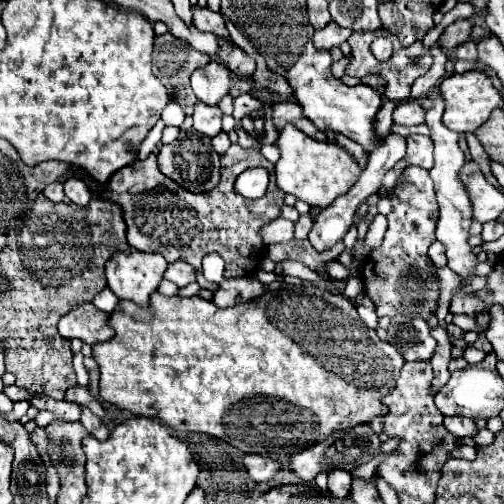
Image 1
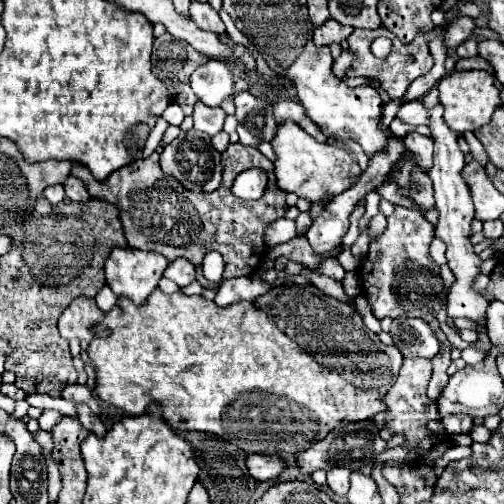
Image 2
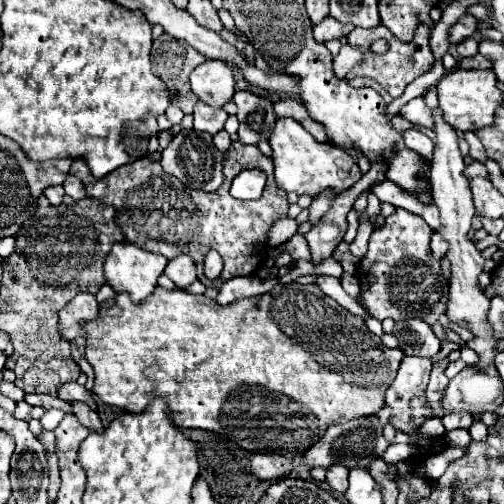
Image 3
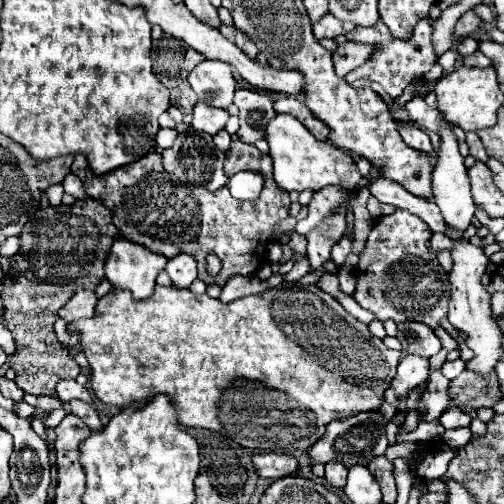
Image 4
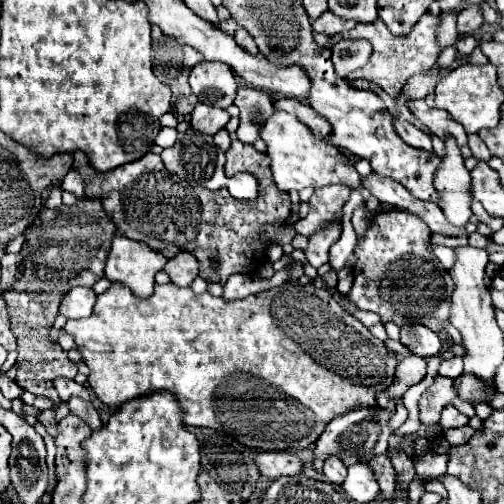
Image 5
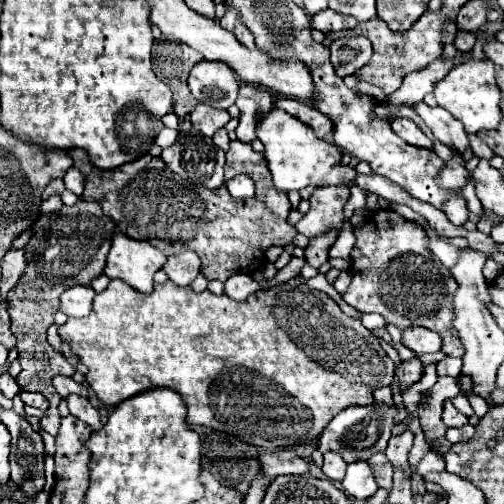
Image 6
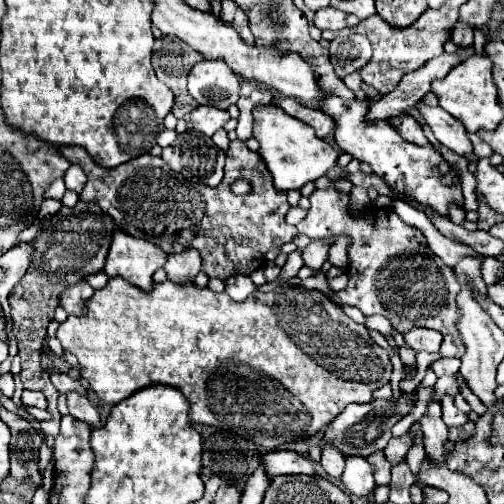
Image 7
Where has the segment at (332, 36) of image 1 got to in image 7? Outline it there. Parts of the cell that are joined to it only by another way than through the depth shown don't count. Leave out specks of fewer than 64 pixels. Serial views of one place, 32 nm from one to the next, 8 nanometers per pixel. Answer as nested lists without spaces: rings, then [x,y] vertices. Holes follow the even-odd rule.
[[[322,8],[314,14],[314,26],[320,30],[342,30],[346,26],[356,26],[360,20],[356,16],[348,16],[344,12],[336,12],[334,8]]]

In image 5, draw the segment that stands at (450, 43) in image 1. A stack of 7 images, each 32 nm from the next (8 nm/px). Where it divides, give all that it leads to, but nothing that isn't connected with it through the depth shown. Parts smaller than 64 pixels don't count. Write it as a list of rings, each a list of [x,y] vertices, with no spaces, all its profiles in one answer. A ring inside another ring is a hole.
[[[470,6],[464,12],[460,12],[460,16],[458,16],[458,36],[476,34],[482,24],[484,24],[484,18],[482,18],[482,12],[478,10],[478,6]]]

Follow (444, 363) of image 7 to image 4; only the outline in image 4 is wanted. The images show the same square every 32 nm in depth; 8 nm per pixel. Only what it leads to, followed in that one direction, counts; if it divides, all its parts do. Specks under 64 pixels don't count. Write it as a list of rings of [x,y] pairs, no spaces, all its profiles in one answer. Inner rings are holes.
[[[458,358],[458,360],[454,360],[454,362],[446,362],[446,364],[442,366],[442,374],[452,380],[452,378],[456,378],[464,368],[466,368],[466,364]]]

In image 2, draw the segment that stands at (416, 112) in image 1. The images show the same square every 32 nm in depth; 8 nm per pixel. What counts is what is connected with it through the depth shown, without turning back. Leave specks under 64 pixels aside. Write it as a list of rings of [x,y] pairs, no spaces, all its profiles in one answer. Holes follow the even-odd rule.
[[[410,100],[398,108],[396,118],[406,124],[428,124],[428,110],[420,100]]]

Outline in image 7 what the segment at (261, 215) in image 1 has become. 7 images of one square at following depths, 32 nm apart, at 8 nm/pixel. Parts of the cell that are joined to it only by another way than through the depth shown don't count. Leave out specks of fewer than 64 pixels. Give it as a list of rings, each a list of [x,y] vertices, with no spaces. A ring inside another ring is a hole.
[[[242,140],[230,142],[230,148],[226,152],[226,174],[220,188],[204,188],[198,184],[190,184],[188,180],[180,180],[172,170],[168,170],[168,164],[164,164],[162,158],[152,154],[142,154],[122,166],[116,168],[102,168],[94,164],[94,160],[88,156],[88,152],[80,146],[64,146],[60,152],[72,162],[84,168],[88,182],[84,186],[84,192],[80,194],[80,200],[84,202],[96,202],[100,208],[116,222],[118,230],[124,230],[126,234],[134,238],[148,240],[156,244],[166,254],[174,254],[176,248],[196,248],[202,258],[202,272],[208,278],[220,278],[226,280],[232,274],[252,274],[258,270],[260,258],[274,246],[282,246],[292,242],[292,238],[298,234],[296,226],[288,226],[286,216],[286,196],[282,196],[274,184],[270,172],[256,172],[258,168],[266,168],[266,164],[260,160],[258,152],[252,152]],[[236,178],[248,178],[254,186],[254,192],[248,196],[234,196],[230,192],[230,182]]]

